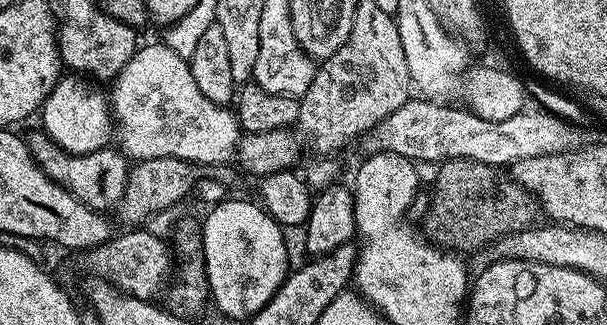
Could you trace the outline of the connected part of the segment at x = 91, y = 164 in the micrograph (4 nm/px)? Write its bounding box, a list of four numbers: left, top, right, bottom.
[25,129,131,213]

